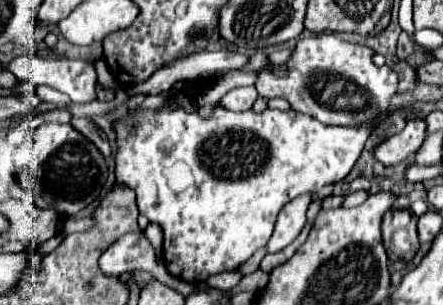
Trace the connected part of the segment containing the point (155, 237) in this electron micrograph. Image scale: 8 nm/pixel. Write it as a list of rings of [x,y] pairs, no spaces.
[[[150,223],[150,225],[146,227],[144,235],[146,235],[146,239],[150,241],[150,245],[154,247],[154,251],[160,251],[160,249],[162,249],[162,229],[156,227],[156,223]]]

